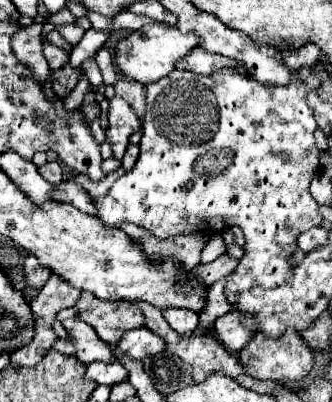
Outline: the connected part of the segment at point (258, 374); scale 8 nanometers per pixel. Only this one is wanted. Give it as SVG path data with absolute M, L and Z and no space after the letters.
M285 331L281 339L265 337L263 333L257 333L241 351L239 351L239 363L243 365L243 371L255 379L273 379L273 381L299 381L303 375L307 375L313 369L313 351L301 339L297 331Z

